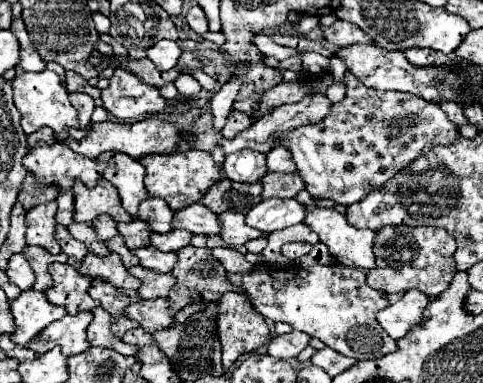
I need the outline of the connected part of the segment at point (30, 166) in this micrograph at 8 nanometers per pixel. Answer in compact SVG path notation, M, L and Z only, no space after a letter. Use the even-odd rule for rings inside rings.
M36 143L22 159L22 165L26 167L26 171L30 171L36 179L38 185L42 187L48 187L48 185L54 185L58 187L58 191L70 191L72 185L76 183L76 179L80 179L82 183L86 183L86 187L94 187L96 181L102 177L102 171L106 167L110 167L110 163L98 163L96 159L88 159L84 155L78 155L74 153L68 145L64 143L54 143L54 145L48 145L48 143Z

